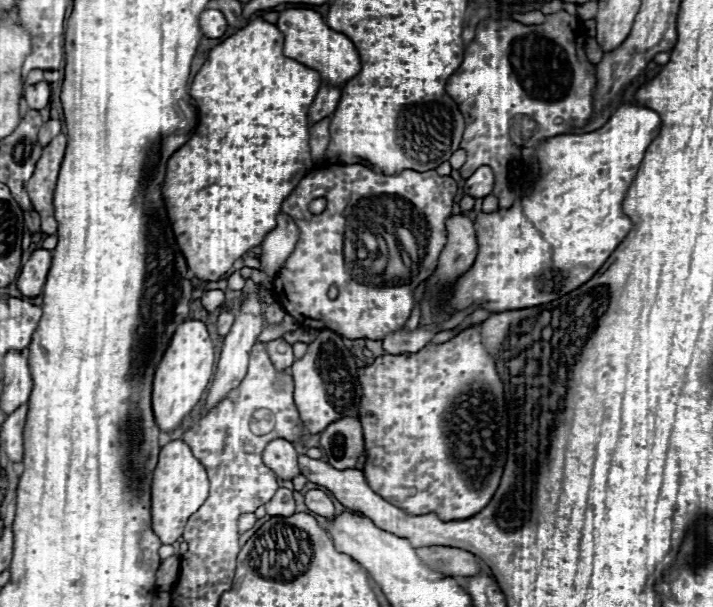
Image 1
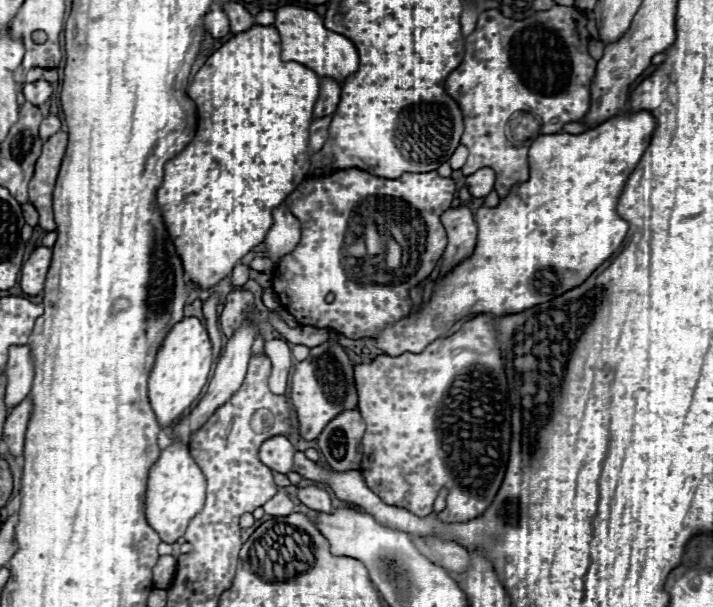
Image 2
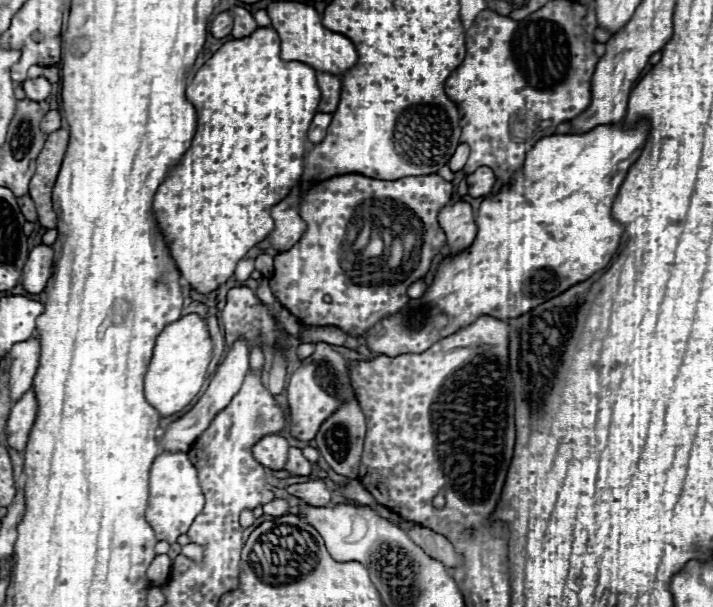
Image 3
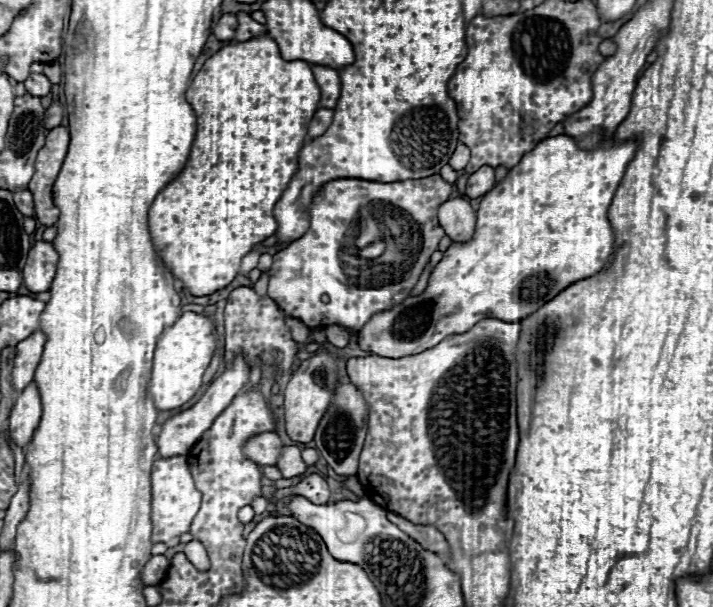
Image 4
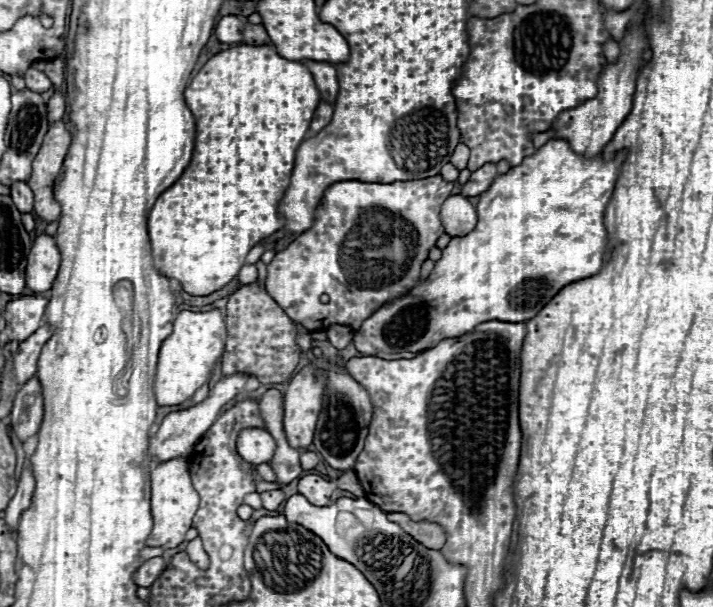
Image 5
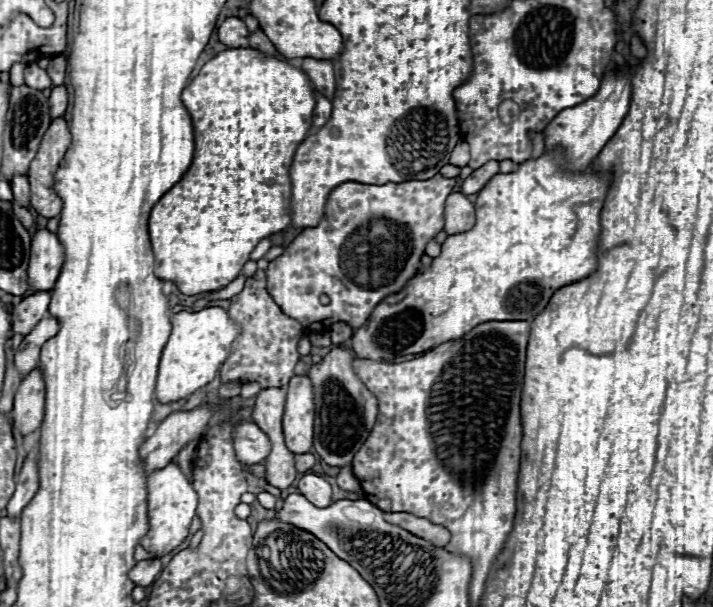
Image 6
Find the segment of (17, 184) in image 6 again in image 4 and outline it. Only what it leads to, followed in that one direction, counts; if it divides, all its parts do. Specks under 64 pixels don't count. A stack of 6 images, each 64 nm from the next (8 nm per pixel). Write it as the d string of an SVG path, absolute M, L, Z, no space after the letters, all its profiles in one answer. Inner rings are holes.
M28 188L14 190L14 204L24 216L34 216L34 200L32 200L32 194Z

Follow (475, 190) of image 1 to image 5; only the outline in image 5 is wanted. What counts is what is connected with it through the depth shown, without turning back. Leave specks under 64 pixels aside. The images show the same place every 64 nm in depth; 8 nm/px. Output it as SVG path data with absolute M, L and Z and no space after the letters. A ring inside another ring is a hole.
M486 162L482 168L472 172L470 180L462 186L462 196L480 196L496 178L496 162Z

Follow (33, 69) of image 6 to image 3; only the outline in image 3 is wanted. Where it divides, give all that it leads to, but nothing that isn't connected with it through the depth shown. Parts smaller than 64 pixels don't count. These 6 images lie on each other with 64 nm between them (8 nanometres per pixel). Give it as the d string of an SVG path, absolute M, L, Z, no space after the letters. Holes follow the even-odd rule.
M42 76L26 80L26 82L22 82L22 86L24 86L24 92L26 92L26 98L36 100L36 102L46 100L46 96L50 94L50 82Z

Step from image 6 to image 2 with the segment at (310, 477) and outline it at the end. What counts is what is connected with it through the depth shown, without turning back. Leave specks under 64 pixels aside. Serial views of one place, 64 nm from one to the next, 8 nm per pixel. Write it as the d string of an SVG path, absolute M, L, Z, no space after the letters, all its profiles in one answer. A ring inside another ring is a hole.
M288 486L286 490L294 496L298 496L300 502L312 510L318 510L318 512L330 512L332 510L330 494L320 486L304 486L304 488L302 486Z

